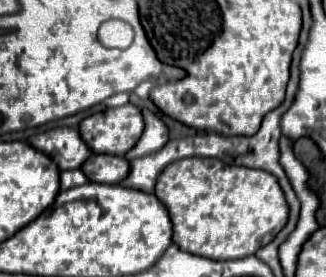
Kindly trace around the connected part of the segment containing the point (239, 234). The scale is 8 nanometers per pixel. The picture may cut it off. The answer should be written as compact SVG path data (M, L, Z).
M184 158L164 168L154 194L166 204L180 250L212 260L256 254L288 224L290 206L274 176L254 168L230 166L218 158Z

